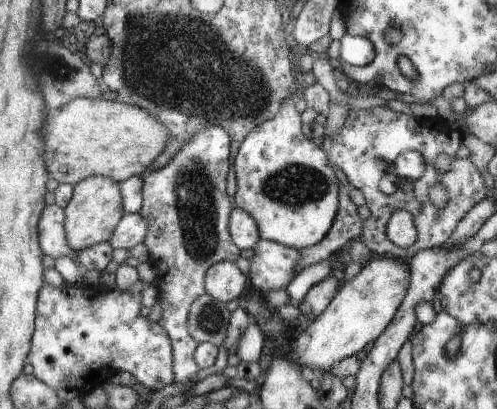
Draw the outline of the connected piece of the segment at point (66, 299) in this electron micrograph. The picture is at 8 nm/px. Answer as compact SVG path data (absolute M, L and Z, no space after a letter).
M137 280L124 291L114 287L101 292L97 290L93 296L86 296L83 287L70 285L65 281L57 287L48 283L41 285L40 296L37 297L36 330L32 336L32 349L28 352L32 375L55 390L83 388L87 376L91 376L91 382L103 384L118 370L130 372L136 382L141 383L151 392L172 384L174 378L169 337L159 323L149 322L138 313L142 307L140 292L146 284Z

